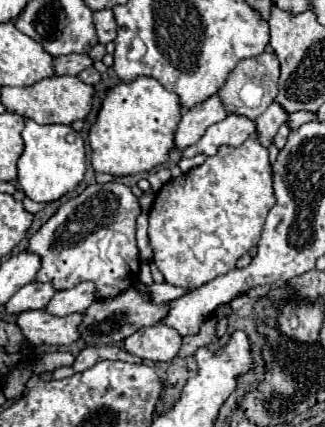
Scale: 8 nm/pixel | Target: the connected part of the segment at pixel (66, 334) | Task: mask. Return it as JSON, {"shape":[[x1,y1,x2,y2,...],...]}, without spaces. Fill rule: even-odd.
{"shape":[[44,309,24,311,16,319,22,335,34,347,74,343,78,339,80,321,82,321,80,313,74,313,68,317,54,317,54,315,48,315]]}

